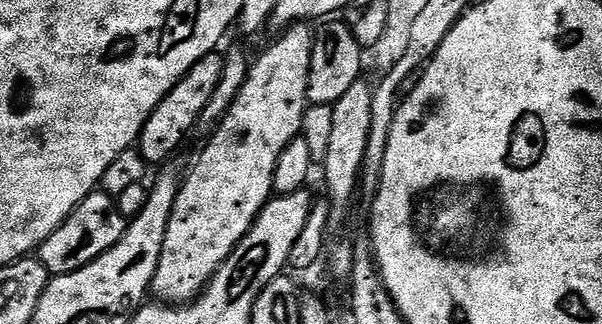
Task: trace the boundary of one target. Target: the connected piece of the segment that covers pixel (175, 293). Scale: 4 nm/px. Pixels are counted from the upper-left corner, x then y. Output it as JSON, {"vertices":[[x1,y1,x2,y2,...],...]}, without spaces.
{"vertices":[[308,25,290,27,277,38,280,40,273,47,266,48,257,59,255,56,254,62,249,66,248,76,234,101,234,105,230,105,230,109,226,112,224,118,220,120,218,126,211,132,211,135,213,134,212,140,205,145,204,152,197,157,196,164,192,167,192,172,186,175,186,178,181,182,180,192,174,201,174,209,170,213,170,225,166,229,166,241,162,241,162,257,158,257,158,269,152,278,150,291,153,296,157,295,160,298,157,300,163,301,168,305,187,305,199,299,204,294,204,288,212,282,217,269,232,256,232,250,246,237,246,233,252,228,254,221,260,215,260,210,267,205,269,199,273,198,272,182,274,181,274,169,278,165,278,157,282,157,286,145,290,145,290,141,294,141,301,134,304,125,304,113,309,106,308,78,312,68,312,40,314,38,313,28,310,28,311,26]]}

